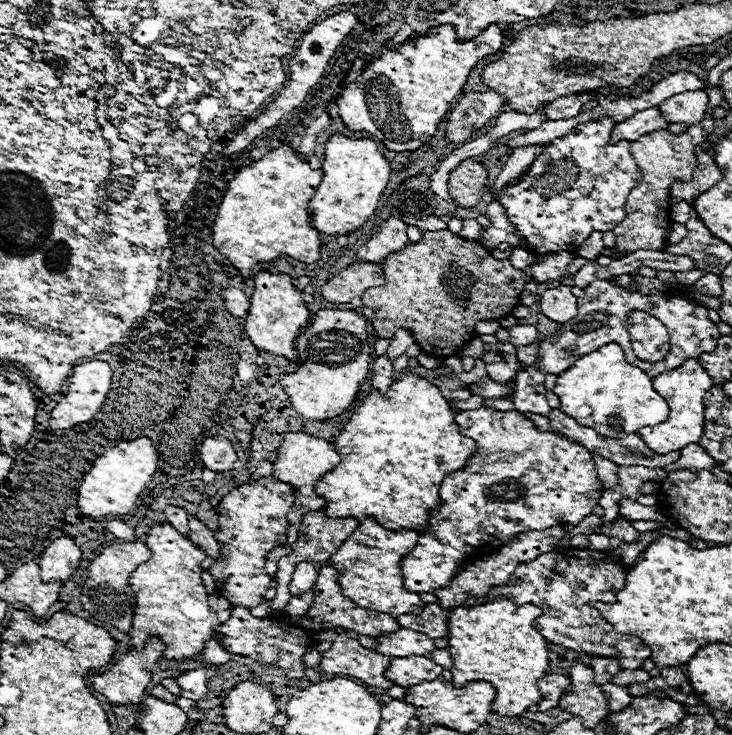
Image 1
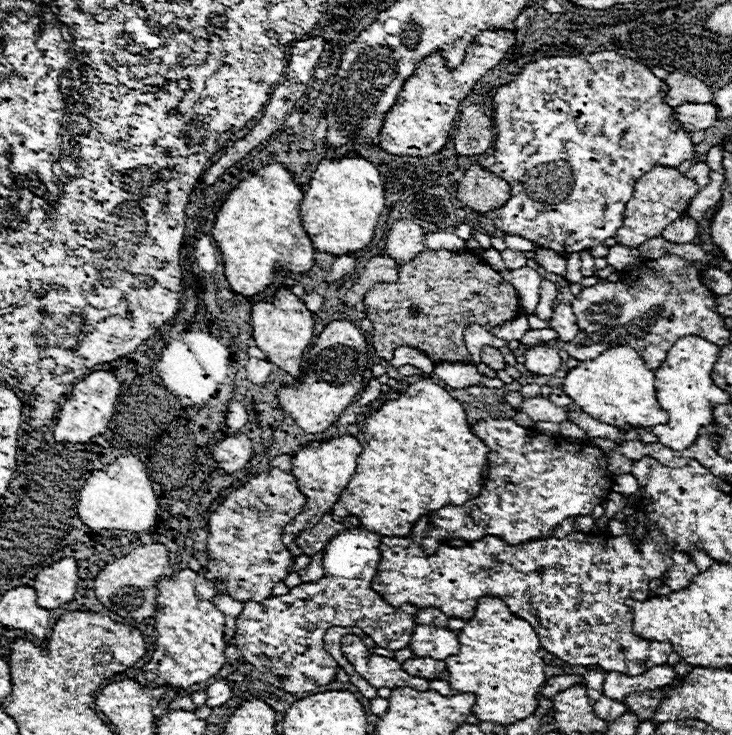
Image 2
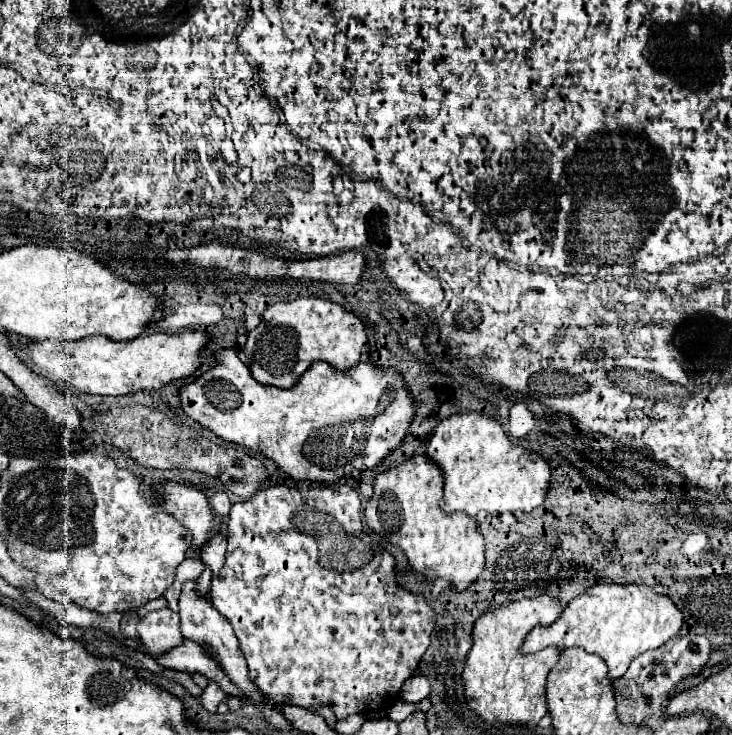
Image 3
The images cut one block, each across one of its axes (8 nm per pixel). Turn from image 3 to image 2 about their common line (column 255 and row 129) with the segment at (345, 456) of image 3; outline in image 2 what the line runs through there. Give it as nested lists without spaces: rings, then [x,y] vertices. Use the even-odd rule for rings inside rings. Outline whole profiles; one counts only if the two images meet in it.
[[[486,30],[480,32],[466,48],[466,56],[454,70],[446,68],[446,62],[438,52],[422,58],[414,74],[404,82],[394,106],[386,112],[384,124],[378,134],[378,146],[398,156],[430,156],[446,144],[454,118],[460,112],[460,102],[470,94],[476,80],[488,70],[500,64],[516,38],[510,30]]]

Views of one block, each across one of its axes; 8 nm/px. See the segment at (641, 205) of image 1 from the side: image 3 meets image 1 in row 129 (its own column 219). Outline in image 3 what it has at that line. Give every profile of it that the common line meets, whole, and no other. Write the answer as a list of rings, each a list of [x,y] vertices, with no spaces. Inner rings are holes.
[[[210,682],[208,688],[202,692],[202,696],[200,696],[198,700],[200,700],[200,704],[202,704],[208,712],[216,712],[218,704],[220,704],[222,700],[226,700],[226,694],[220,690],[220,686],[218,686],[216,682]]]

